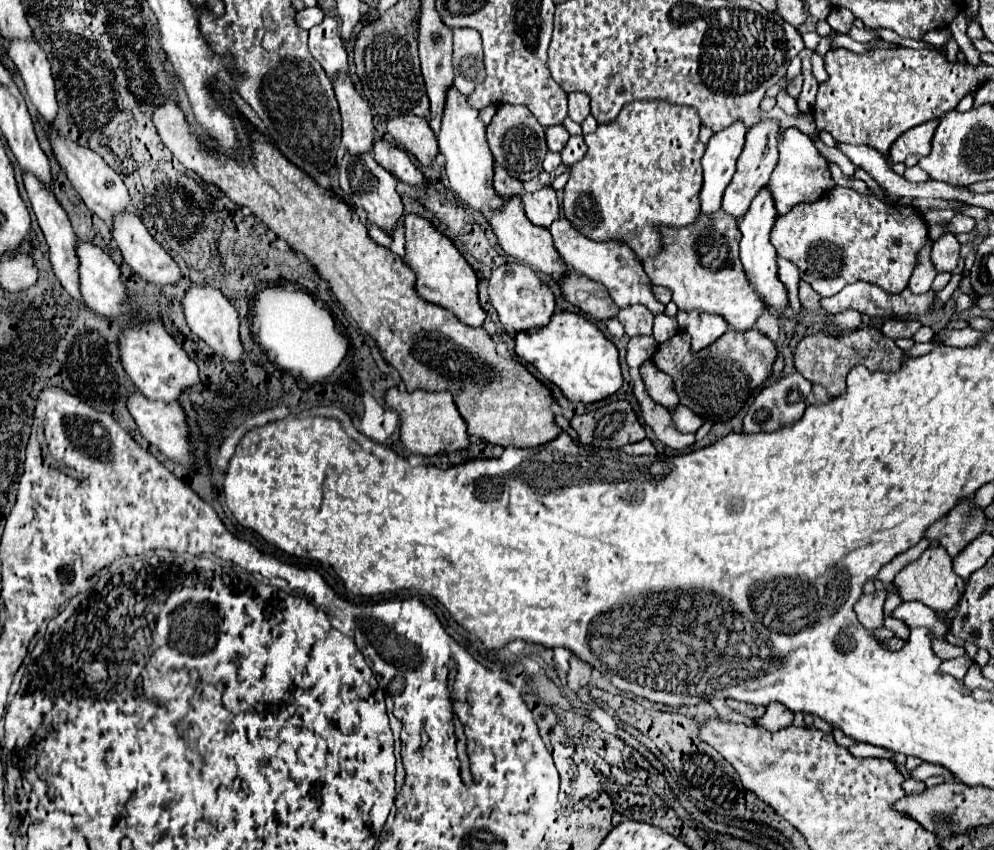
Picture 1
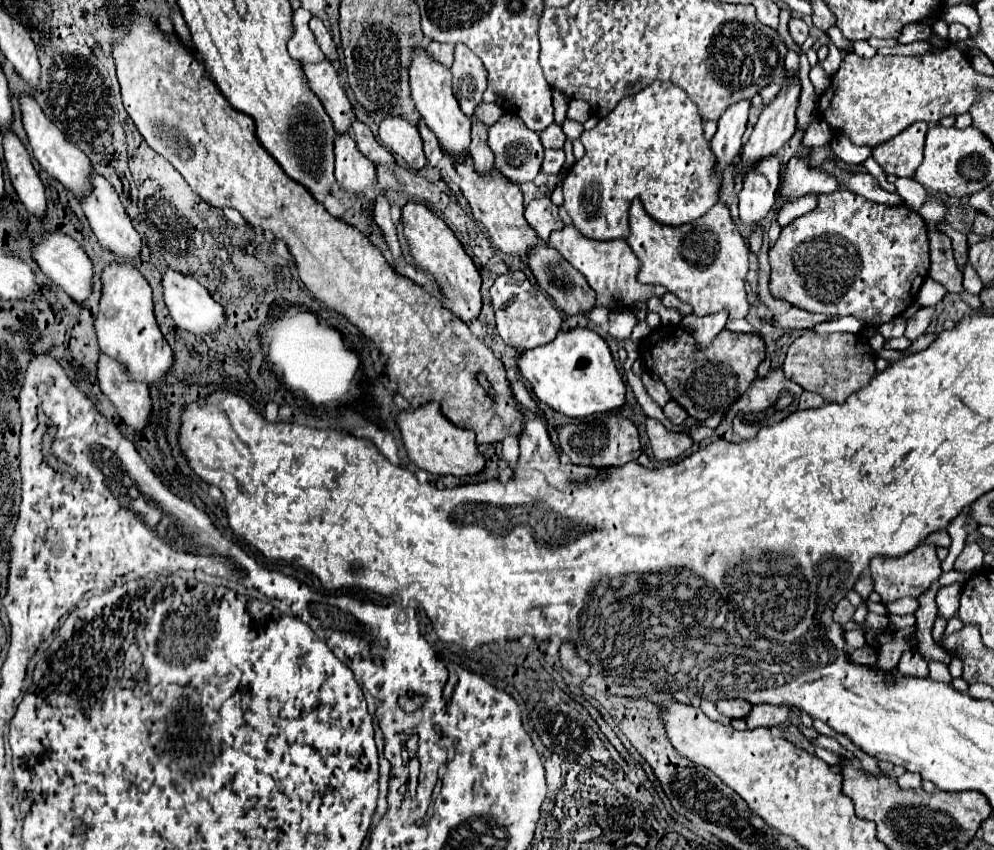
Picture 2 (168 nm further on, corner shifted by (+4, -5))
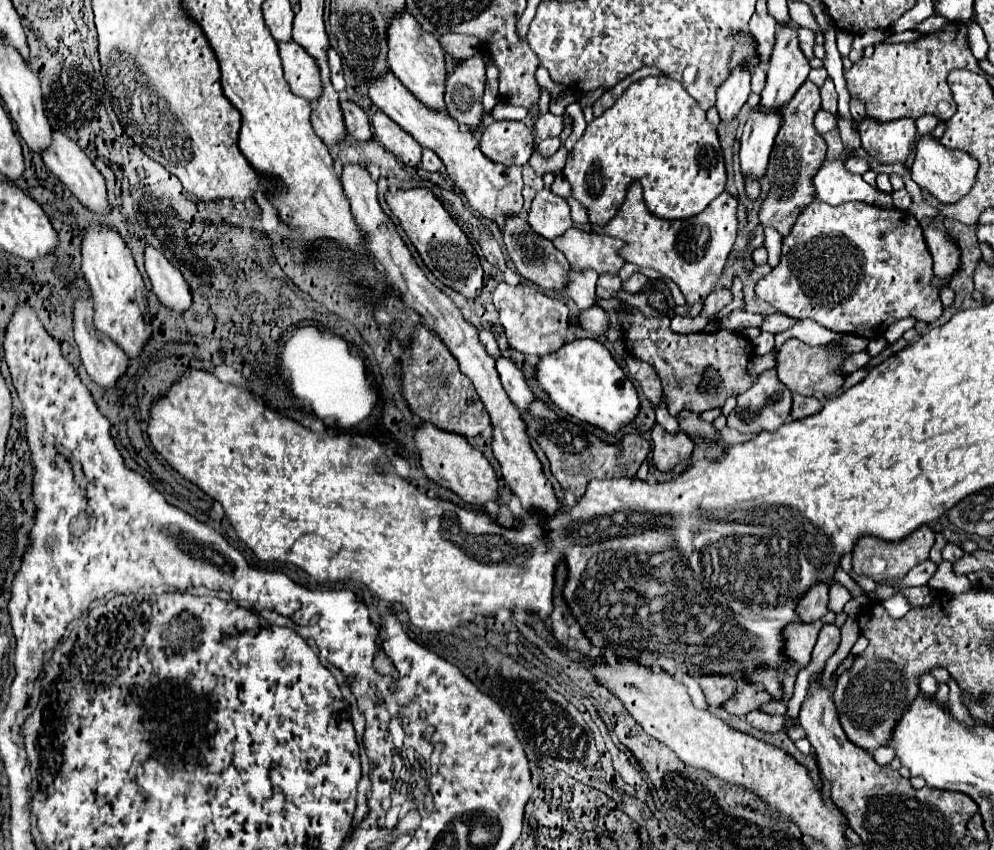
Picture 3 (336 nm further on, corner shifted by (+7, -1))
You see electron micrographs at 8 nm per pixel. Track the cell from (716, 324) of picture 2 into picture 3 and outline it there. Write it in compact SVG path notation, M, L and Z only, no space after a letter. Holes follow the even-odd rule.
M721 289L721 291L711 293L711 295L705 299L705 303L703 303L701 315L703 315L703 317L715 317L725 305L731 303L731 299L733 299L733 295L731 295L731 291L727 291L727 289Z

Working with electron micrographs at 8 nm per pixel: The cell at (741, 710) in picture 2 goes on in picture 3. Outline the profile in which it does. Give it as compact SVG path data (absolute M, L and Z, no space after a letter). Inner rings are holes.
M729 675L727 677L703 677L699 685L711 707L721 707L725 701L729 701L737 693L737 681Z

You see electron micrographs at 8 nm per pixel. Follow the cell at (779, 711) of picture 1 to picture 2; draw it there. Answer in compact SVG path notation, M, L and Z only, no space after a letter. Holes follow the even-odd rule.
M762 703L762 705L752 707L750 717L746 717L746 723L748 723L748 729L780 727L788 719L788 713L790 713L790 709L786 705Z

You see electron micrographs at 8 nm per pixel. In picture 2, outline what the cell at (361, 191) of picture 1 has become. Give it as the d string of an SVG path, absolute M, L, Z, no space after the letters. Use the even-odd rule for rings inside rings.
M336 133L334 137L334 155L336 155L336 181L346 187L346 191L362 195L362 189L368 189L376 183L374 165L368 161L356 147L356 141L350 133Z

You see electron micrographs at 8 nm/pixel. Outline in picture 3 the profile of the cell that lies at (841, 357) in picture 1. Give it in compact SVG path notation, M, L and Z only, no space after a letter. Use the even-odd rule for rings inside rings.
M789 339L779 349L779 365L777 365L779 379L791 389L791 393L827 401L829 397L839 393L845 385L845 373L841 373L841 365L843 365L843 359L847 357L847 353L837 351L835 347L837 347L837 343L811 347L799 339Z

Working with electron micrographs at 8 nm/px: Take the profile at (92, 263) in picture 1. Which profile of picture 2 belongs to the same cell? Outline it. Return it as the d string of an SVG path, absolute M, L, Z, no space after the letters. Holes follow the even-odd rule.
M42 231L42 237L32 241L32 259L38 263L40 271L48 275L54 283L58 283L76 303L82 303L88 299L92 291L92 263L72 237L66 237L58 231L54 233Z

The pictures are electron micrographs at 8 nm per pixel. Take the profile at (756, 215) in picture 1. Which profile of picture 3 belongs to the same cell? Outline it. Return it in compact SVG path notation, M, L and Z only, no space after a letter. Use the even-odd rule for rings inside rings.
M755 107L749 113L747 125L741 137L741 153L739 153L741 175L745 179L751 177L761 181L765 177L779 125L781 125L781 115L759 113L759 107Z

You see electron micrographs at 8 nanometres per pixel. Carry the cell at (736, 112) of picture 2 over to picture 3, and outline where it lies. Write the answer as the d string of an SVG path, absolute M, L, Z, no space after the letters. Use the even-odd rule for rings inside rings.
M747 67L735 69L729 73L727 81L717 89L717 111L721 121L733 121L741 107L747 103L747 97L751 93L749 89L751 71Z

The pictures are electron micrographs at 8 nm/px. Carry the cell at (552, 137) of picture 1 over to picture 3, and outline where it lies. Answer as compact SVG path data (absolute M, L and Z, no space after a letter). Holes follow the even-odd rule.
M545 113L539 117L539 121L535 123L535 139L549 139L549 137L559 137L559 133L563 131L563 119L553 115L553 113Z

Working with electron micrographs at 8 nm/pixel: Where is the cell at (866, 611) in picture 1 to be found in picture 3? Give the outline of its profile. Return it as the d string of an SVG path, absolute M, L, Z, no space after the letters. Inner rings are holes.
M815 585L807 597L799 603L799 617L803 617L803 623L813 623L829 613L829 587L827 585Z

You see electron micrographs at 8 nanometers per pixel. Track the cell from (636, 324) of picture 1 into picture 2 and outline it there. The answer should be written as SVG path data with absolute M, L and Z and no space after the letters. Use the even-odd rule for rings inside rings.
M630 309L612 311L610 313L610 335L614 339L628 339L636 323L638 323L638 319Z

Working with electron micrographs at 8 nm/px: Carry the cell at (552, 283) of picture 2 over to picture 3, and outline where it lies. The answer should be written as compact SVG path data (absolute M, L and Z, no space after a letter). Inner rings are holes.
M511 217L511 221L505 221L503 227L503 241L507 247L507 253L511 257L511 261L515 263L517 271L533 281L535 285L539 285L543 291L563 291L569 283L569 275L571 275L571 265L567 261L567 257L545 237L539 237L529 225L527 225L527 217Z

